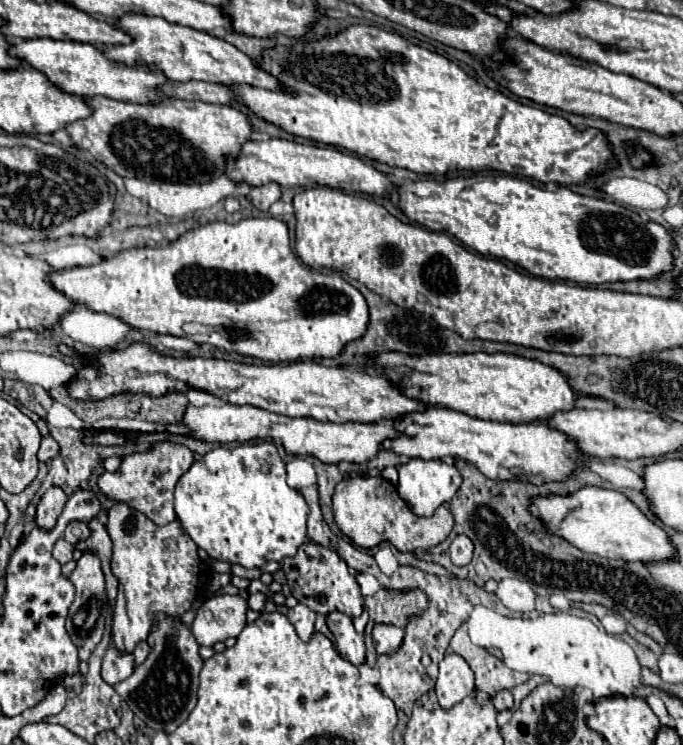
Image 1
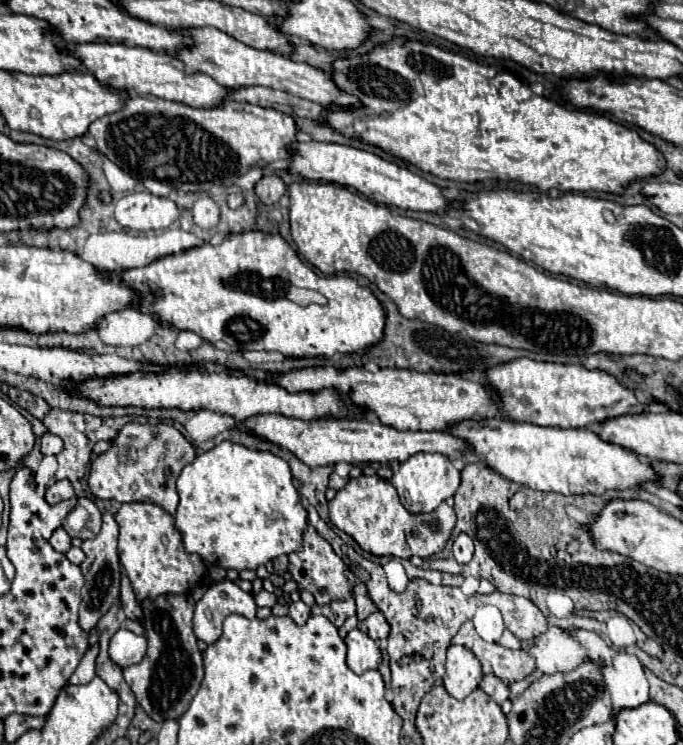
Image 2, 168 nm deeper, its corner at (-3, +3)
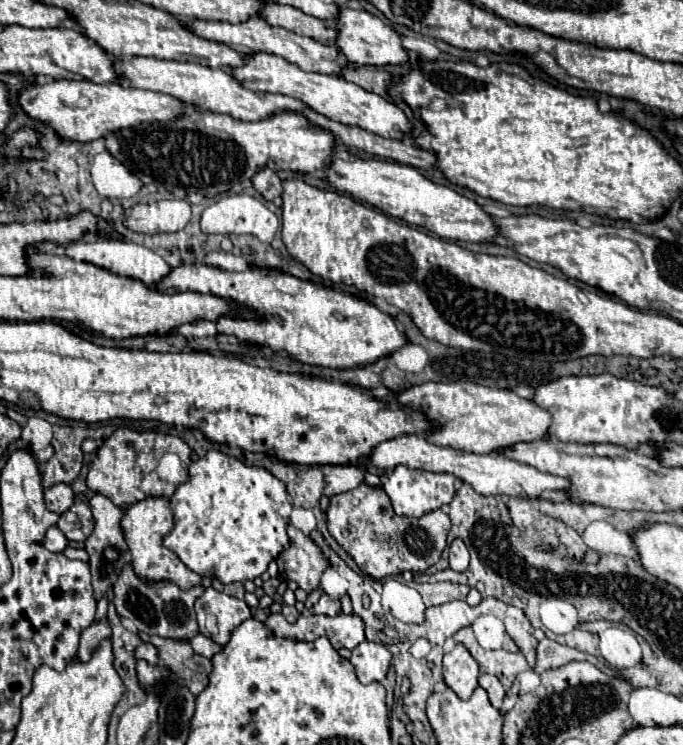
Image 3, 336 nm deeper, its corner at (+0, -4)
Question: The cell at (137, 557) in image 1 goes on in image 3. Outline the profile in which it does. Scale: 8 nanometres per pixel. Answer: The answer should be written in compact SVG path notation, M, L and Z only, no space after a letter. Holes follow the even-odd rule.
M146 497L134 505L130 505L126 509L126 515L122 519L122 529L132 553L132 567L138 573L140 579L144 581L172 581L182 589L190 589L194 585L202 583L200 575L194 575L194 571L190 571L176 553L172 553L170 549L166 549L162 545L164 537L174 529L174 517L172 517L172 509L166 497Z

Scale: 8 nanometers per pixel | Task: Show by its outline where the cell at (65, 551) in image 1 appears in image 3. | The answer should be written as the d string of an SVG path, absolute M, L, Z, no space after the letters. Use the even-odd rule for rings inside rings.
M52 525L52 527L46 531L46 537L44 537L42 545L44 545L48 551L60 553L60 551L64 551L64 547L68 545L68 539L66 539L66 535L64 535L56 525Z

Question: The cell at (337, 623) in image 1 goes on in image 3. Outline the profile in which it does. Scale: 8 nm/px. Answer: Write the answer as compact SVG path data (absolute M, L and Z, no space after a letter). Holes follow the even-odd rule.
M364 641L352 651L352 665L356 667L356 675L362 683L372 683L372 681L382 681L390 669L390 659L392 653L378 643Z

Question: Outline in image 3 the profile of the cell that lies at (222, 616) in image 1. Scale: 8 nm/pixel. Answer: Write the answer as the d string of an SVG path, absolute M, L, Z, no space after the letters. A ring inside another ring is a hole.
M208 587L204 591L204 595L198 598L195 603L195 613L199 631L202 635L210 637L210 633L206 629L206 618L208 614L218 617L218 635L212 637L216 643L226 645L230 639L230 631L234 631L234 627L238 627L242 621L250 619L250 607L242 601L242 599L234 599L226 593L220 593L212 587Z

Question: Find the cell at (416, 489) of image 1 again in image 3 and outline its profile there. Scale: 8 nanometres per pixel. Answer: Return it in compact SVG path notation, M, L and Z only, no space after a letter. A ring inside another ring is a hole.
M398 465L384 483L384 489L392 501L392 507L398 515L406 517L422 517L434 509L440 509L442 505L450 503L456 491L456 477L452 473L430 473L424 469L408 469L404 465Z

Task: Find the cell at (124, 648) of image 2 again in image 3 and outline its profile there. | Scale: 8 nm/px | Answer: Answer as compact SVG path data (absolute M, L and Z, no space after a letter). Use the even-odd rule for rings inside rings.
M144 643L144 645L140 645L140 647L136 649L136 659L144 659L144 661L156 665L156 663L160 661L158 649L156 649L152 643Z

